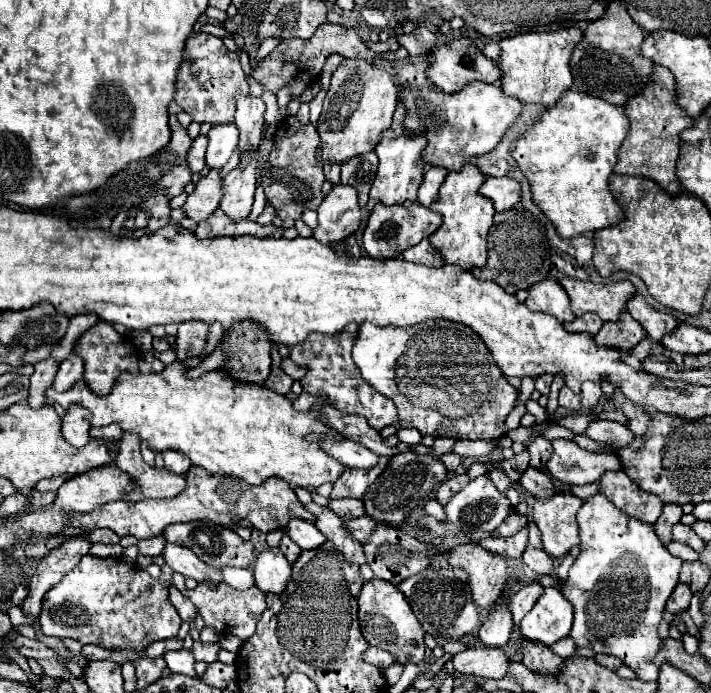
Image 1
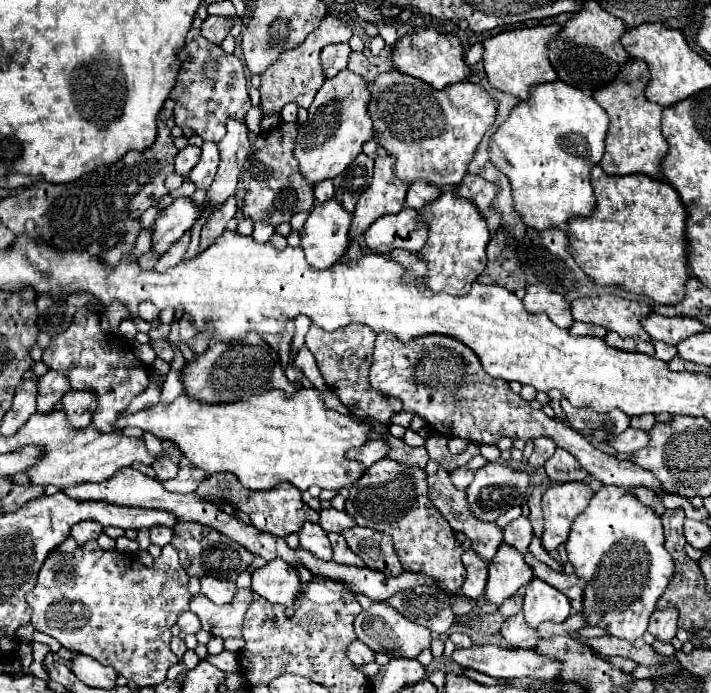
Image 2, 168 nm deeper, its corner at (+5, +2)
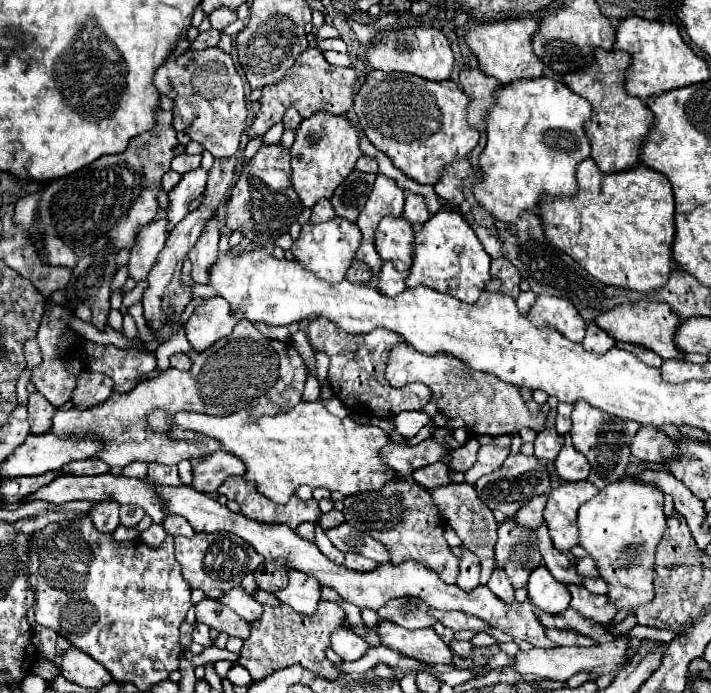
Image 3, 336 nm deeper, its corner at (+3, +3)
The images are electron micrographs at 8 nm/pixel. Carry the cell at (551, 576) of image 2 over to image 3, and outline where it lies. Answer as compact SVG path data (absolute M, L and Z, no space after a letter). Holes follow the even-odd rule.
M569 585L569 591L573 597L571 607L577 609L583 617L593 619L595 623L601 623L601 625L607 625L615 617L617 609L609 605L607 595L593 595L585 587L577 587L577 585Z

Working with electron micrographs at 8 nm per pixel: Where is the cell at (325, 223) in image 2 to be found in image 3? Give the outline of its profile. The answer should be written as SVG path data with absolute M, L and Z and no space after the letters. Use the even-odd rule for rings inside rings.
M335 217L335 219L319 223L319 225L305 223L301 227L301 233L299 233L297 241L291 245L291 251L295 255L295 261L305 265L305 269L313 271L315 277L319 277L323 281L329 281L329 283L337 283L337 281L345 279L347 269L351 267L351 263L355 259L355 253L357 253L359 245L361 245L359 227L341 219L341 217Z

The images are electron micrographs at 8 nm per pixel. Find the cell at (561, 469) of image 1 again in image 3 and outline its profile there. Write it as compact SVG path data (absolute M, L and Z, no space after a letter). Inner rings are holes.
M565 437L565 445L555 459L555 471L563 481L583 481L589 475L589 461L573 447L571 437Z

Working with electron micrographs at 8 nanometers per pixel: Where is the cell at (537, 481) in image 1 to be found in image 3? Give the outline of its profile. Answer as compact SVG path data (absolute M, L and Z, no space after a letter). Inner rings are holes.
M539 527L537 531L537 539L539 539L539 551L543 555L543 563L545 567L551 571L551 575L565 583L565 585L583 585L583 579L577 575L577 569L575 569L575 561L569 561L569 557L561 551L557 551L551 543L551 537L547 533L547 527Z

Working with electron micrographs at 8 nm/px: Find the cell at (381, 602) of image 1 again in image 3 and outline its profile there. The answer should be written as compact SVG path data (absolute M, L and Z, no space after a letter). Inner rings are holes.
M381 621L375 629L381 643L407 657L425 661L429 665L451 665L453 653L433 629L403 629L395 623Z

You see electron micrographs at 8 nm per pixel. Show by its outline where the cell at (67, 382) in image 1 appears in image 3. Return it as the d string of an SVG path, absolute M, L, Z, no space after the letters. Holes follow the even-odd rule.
M31 393L29 395L29 425L31 425L31 433L33 435L43 435L49 431L51 427L51 419L55 413L55 407L49 405L49 401L45 401L45 397L41 397L41 393Z

